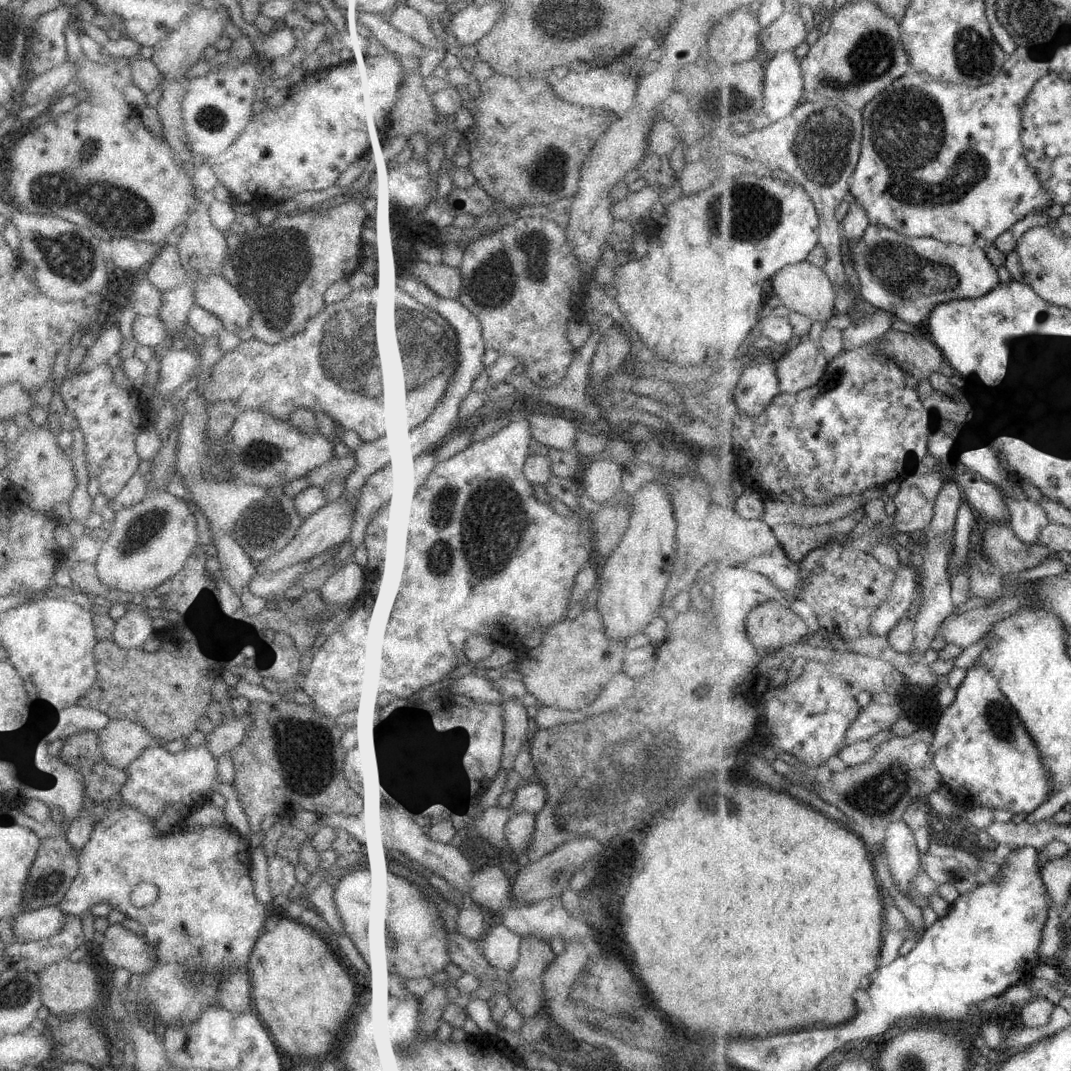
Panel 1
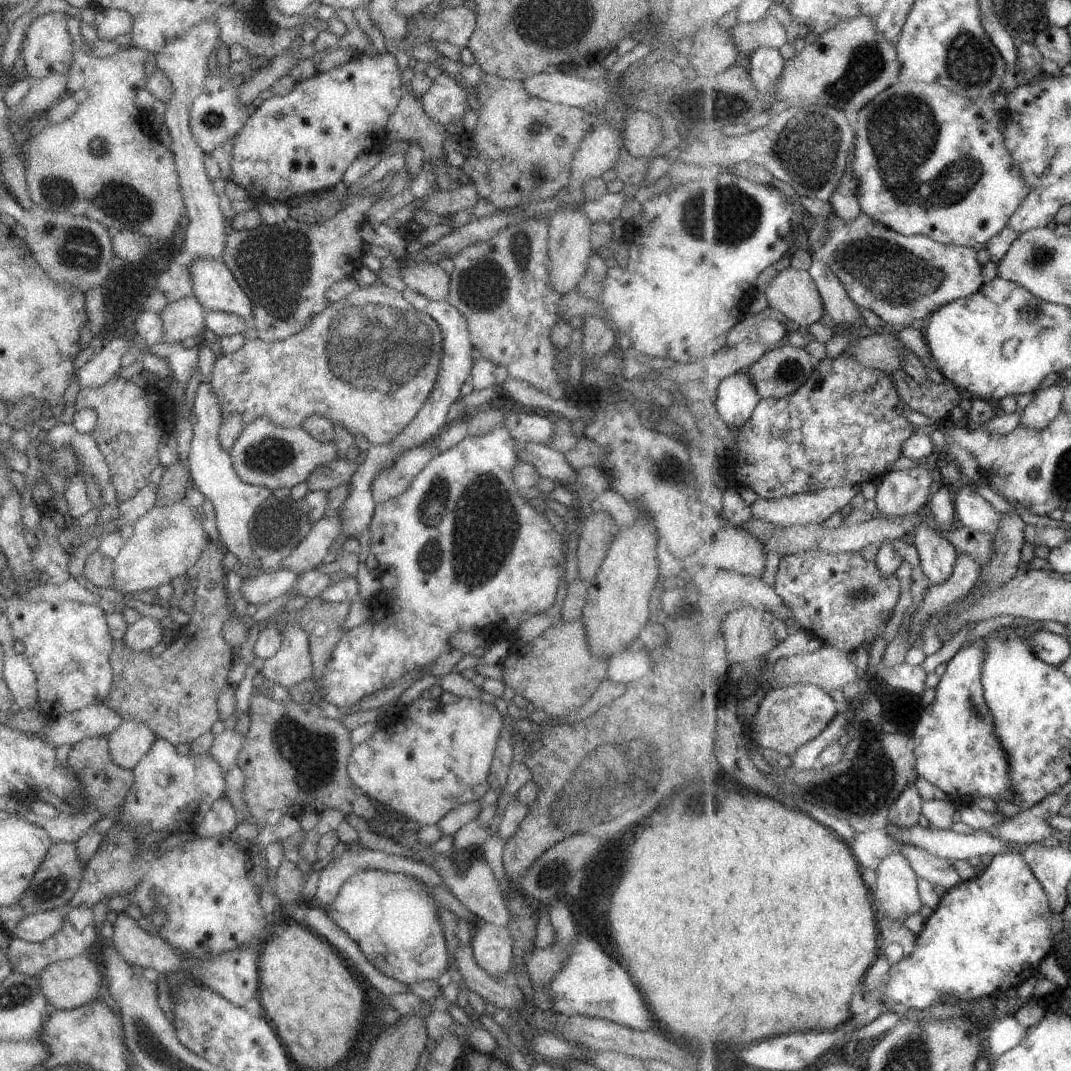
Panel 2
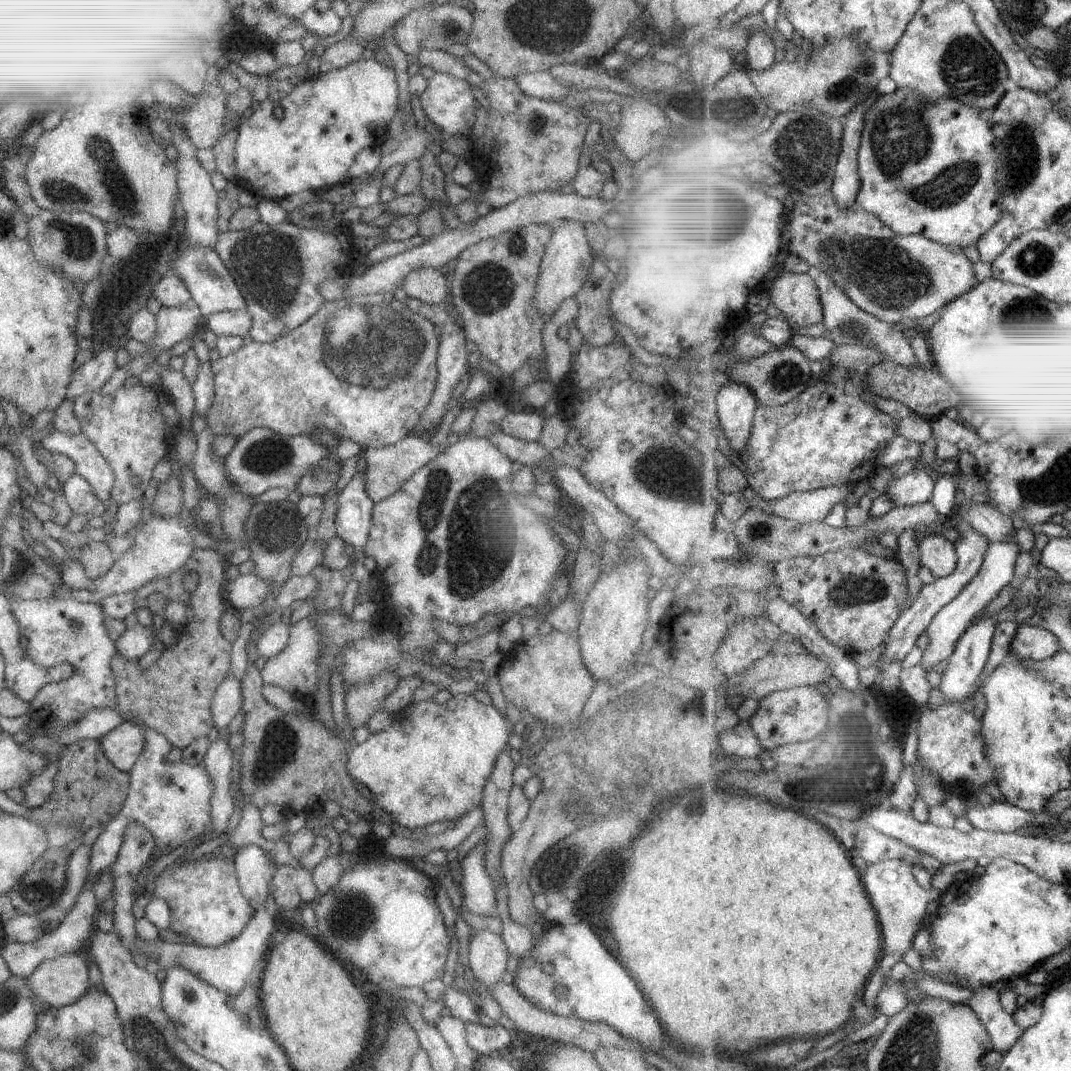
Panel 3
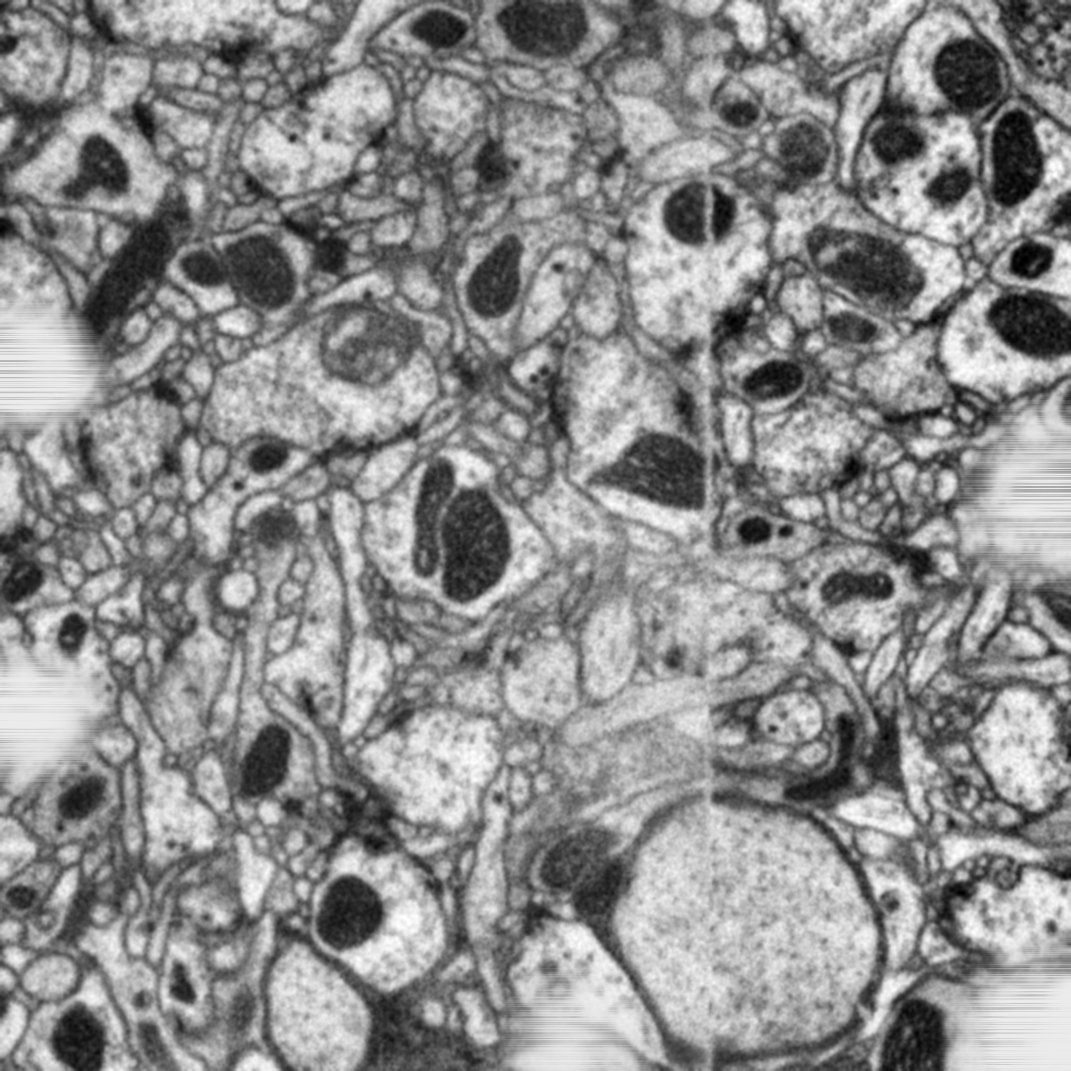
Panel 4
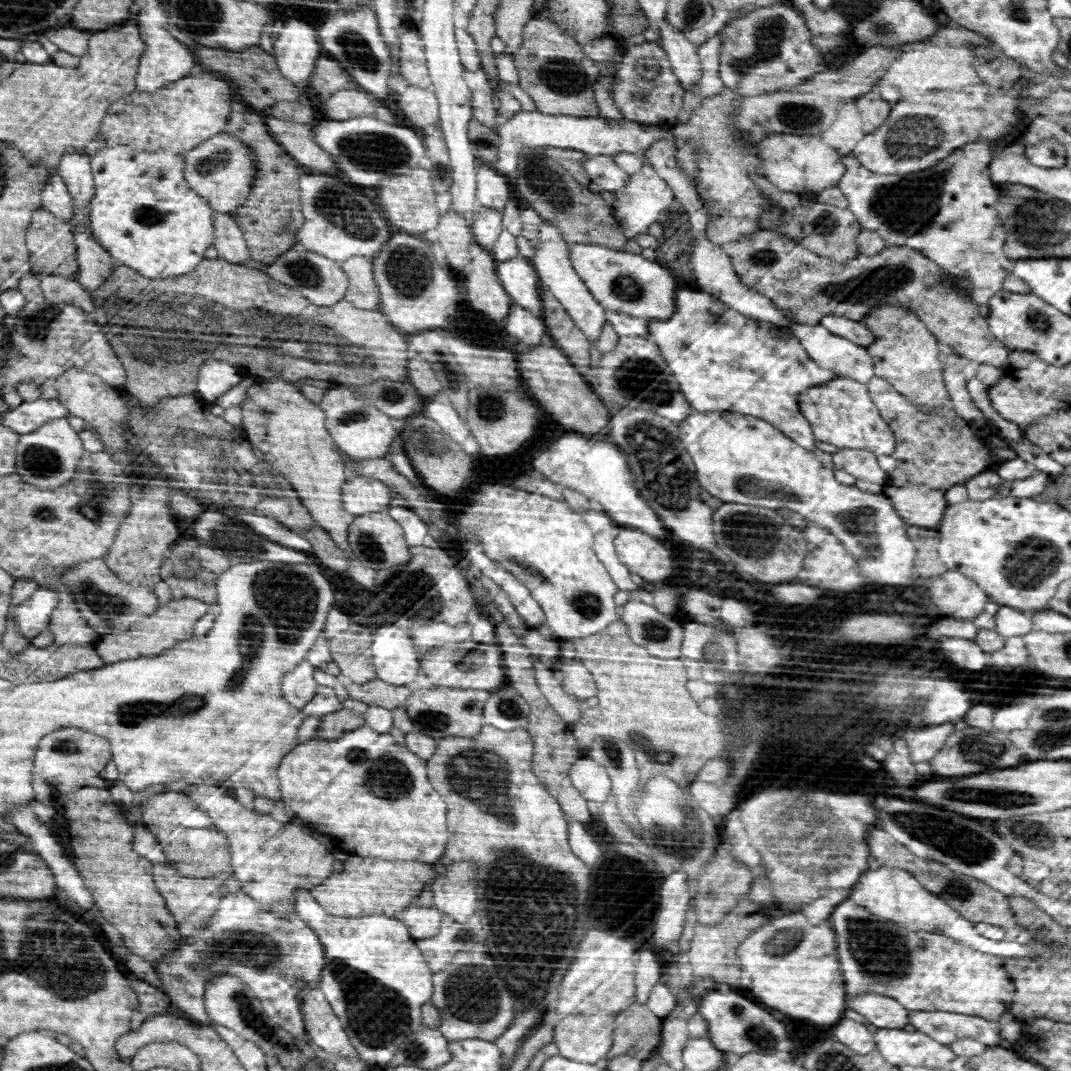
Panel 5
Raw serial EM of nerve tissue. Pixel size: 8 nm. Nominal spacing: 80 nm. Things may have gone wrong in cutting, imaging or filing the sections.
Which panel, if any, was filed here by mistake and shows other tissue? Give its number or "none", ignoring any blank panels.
5

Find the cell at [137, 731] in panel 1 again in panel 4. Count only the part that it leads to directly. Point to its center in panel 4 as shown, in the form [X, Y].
[115, 744]

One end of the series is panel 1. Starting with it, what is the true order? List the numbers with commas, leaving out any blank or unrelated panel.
1, 2, 3, 4

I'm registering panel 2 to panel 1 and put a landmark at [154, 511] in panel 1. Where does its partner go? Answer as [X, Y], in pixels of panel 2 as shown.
[170, 511]

